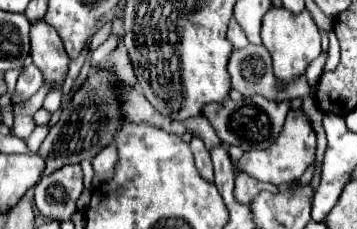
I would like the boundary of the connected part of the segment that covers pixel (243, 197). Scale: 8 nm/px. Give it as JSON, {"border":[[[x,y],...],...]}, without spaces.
{"border":[[[240,173],[236,177],[236,189],[234,189],[234,197],[238,199],[238,203],[250,203],[252,197],[256,197],[260,191],[280,191],[276,185],[270,185],[270,183],[260,183],[256,179],[252,179],[250,175],[244,175]]]}

